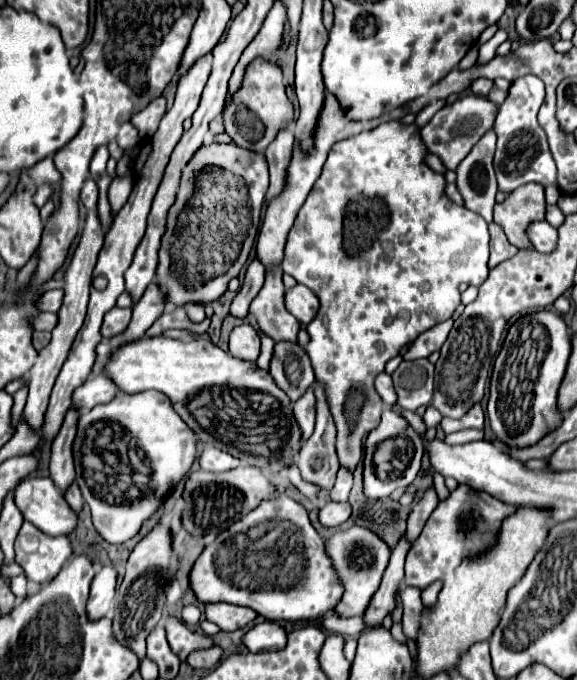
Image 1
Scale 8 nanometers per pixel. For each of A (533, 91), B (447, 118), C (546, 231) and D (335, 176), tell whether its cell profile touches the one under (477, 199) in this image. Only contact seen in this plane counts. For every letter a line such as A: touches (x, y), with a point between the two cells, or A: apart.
A: touches (493, 158)
B: touches (473, 145)
C: apart
D: touches (475, 212)

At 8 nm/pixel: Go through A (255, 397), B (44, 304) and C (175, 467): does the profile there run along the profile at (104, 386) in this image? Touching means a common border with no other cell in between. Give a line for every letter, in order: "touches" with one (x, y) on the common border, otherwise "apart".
A: touches (114, 382)
B: apart
C: touches (102, 403)

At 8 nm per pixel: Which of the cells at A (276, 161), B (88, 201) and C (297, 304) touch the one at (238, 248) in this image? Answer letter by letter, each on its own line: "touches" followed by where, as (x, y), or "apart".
A: touches (268, 173)
B: apart
C: apart

